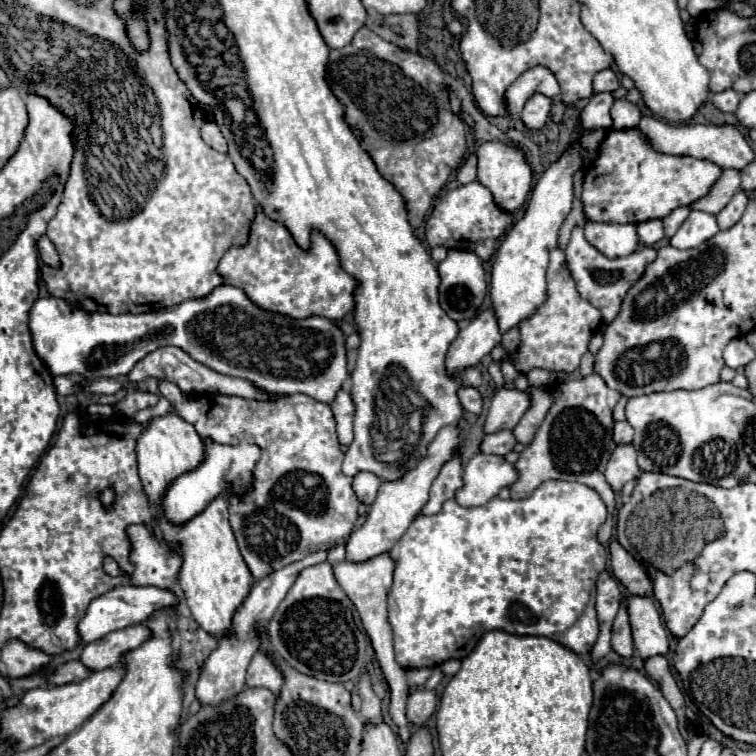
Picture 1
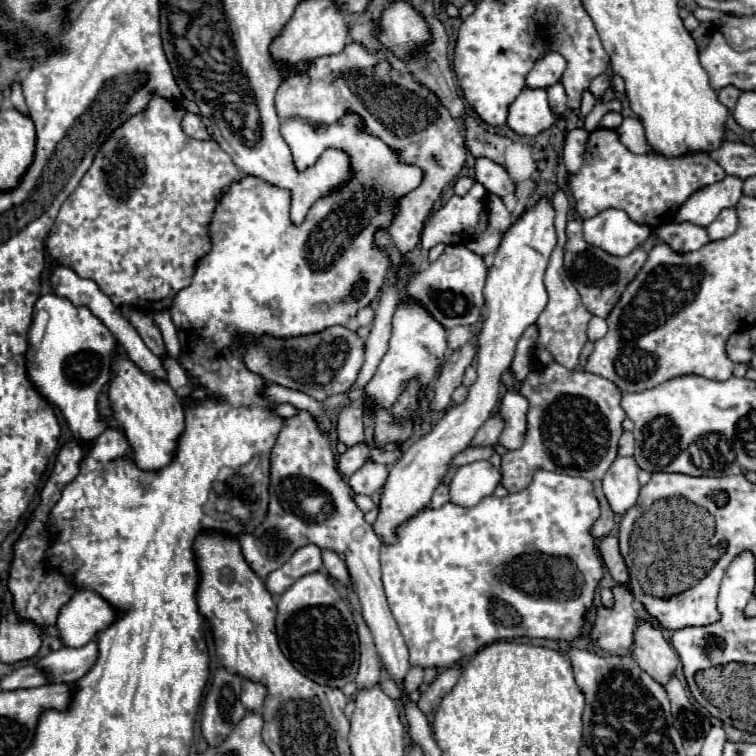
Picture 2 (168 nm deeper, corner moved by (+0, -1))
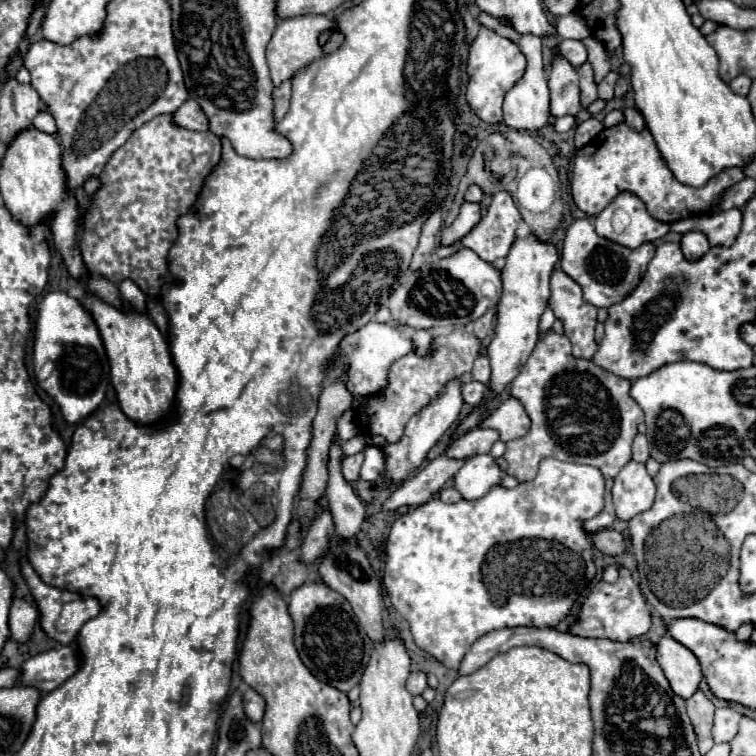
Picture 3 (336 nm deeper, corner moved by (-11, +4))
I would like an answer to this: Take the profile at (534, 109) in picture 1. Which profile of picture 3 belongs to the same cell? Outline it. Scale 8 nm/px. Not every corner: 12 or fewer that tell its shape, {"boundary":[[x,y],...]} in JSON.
{"boundary":[[481,12],[479,22],[527,58],[525,76],[505,94],[503,122],[539,130],[549,118],[541,38],[517,34]]}

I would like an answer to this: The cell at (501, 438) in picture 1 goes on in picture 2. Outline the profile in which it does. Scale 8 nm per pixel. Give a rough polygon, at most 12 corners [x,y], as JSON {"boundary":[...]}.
{"boundary":[[468,447],[458,453],[452,467],[490,459],[494,447]]}

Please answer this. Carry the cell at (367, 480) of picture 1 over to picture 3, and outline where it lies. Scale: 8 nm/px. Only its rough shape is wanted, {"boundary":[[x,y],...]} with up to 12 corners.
{"boundary":[[367,446],[361,480],[377,482],[385,468],[381,448]]}

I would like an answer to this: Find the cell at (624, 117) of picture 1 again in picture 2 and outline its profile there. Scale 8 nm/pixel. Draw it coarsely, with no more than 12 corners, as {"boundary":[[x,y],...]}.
{"boundary":[[610,111],[602,117],[600,127],[616,129],[622,123],[622,113]]}

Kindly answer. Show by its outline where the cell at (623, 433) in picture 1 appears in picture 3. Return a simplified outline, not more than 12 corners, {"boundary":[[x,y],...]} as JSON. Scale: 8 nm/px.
{"boundary":[[643,434],[633,440],[633,460],[645,464],[649,442]]}

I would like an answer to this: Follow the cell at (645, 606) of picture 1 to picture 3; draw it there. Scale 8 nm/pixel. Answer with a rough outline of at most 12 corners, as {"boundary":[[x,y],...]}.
{"boundary":[[669,634],[657,644],[673,692],[683,700],[703,680],[699,660]]}

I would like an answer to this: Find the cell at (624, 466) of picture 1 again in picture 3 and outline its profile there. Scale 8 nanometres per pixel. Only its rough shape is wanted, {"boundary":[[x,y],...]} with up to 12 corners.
{"boundary":[[631,460],[615,478],[619,520],[653,506],[655,484],[645,464]]}

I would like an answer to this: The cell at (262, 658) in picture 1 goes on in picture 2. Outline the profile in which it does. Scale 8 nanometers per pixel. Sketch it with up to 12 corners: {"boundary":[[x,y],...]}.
{"boundary":[[256,681],[242,683],[242,703],[260,711],[266,687]]}

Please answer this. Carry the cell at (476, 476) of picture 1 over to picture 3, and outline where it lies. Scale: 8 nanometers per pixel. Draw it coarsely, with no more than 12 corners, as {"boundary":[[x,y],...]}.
{"boundary":[[493,456],[465,460],[455,488],[465,500],[483,498],[501,480]]}

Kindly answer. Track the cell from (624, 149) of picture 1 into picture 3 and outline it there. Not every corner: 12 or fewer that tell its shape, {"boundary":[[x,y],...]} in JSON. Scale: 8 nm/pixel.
{"boundary":[[625,122],[575,154],[571,194],[597,216],[633,192],[655,220],[717,214],[743,178],[685,186],[651,132]]}

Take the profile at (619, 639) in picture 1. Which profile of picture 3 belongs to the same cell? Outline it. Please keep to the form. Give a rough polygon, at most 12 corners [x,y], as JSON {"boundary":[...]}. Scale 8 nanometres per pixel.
{"boundary":[[627,568],[595,584],[575,636],[627,642],[647,634],[651,612]]}

